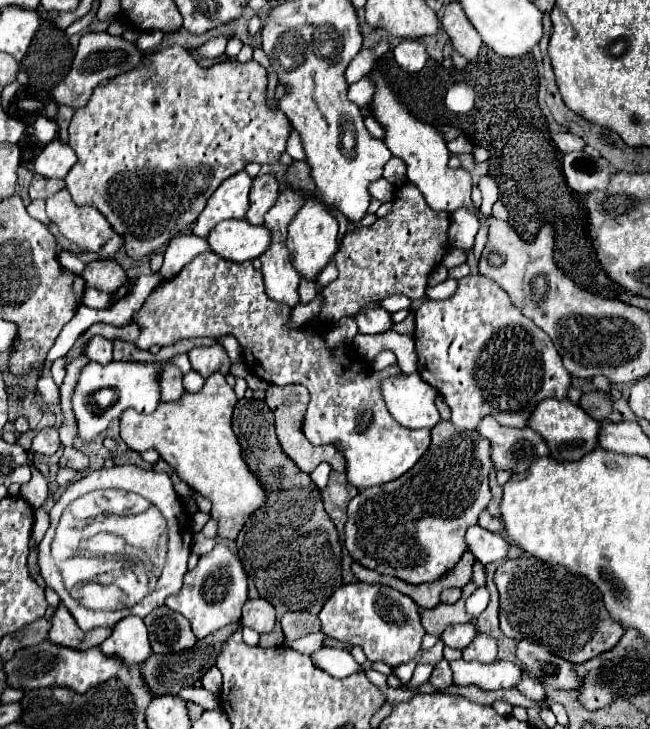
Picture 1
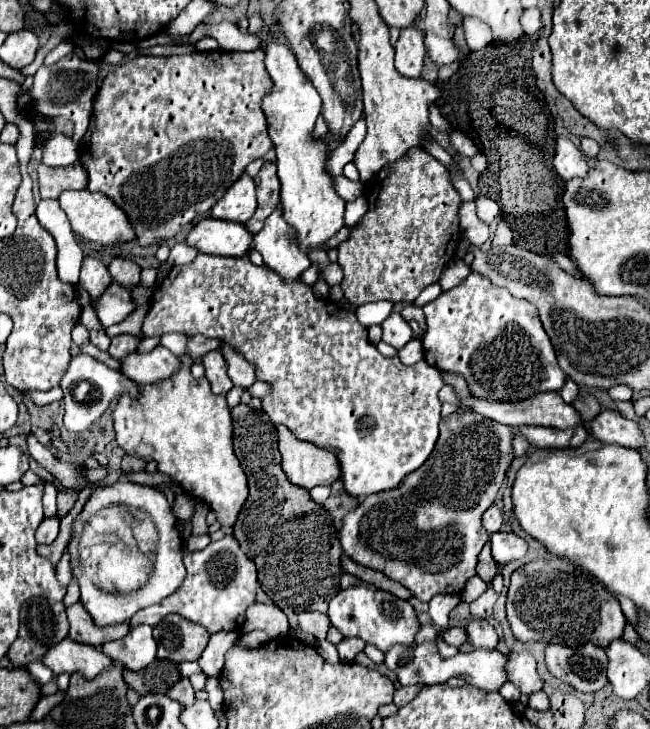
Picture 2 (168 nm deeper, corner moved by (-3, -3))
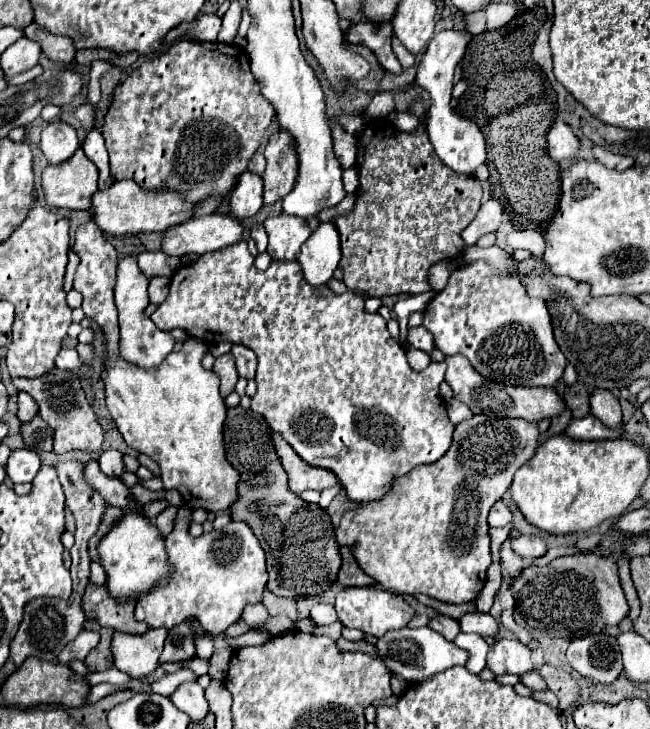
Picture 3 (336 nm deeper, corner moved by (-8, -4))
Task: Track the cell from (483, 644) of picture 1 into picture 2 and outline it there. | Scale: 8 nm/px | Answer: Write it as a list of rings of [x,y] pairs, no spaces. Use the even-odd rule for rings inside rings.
[[[474,619],[468,623],[466,627],[468,639],[474,645],[474,649],[496,649],[498,645],[498,635],[494,631],[494,627],[486,621],[486,619]]]

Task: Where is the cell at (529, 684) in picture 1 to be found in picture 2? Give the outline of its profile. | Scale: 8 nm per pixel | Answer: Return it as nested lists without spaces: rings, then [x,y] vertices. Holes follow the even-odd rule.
[[[530,653],[508,655],[508,671],[510,681],[520,689],[520,693],[532,695],[536,691],[542,691],[544,683],[536,673],[536,659]]]

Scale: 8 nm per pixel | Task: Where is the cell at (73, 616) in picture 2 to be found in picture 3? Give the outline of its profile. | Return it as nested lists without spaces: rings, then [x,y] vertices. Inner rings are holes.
[[[89,584],[83,596],[83,608],[87,618],[97,620],[101,626],[127,632],[127,634],[143,634],[149,630],[147,624],[137,622],[133,616],[135,600],[115,600],[111,598],[107,586]]]

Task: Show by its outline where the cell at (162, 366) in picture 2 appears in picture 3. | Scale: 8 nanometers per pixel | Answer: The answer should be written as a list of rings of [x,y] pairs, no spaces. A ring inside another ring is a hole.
[[[125,256],[117,264],[117,284],[115,284],[115,304],[119,312],[119,326],[121,326],[121,358],[127,362],[137,364],[141,368],[151,368],[161,364],[169,352],[175,348],[175,338],[169,332],[159,330],[151,318],[145,316],[145,308],[149,306],[147,298],[149,278],[139,270],[135,256]]]

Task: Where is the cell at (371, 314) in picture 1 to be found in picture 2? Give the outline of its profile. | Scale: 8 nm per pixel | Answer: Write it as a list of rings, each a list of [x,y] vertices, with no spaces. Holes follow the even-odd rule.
[[[400,313],[390,315],[390,319],[386,319],[382,323],[382,341],[400,349],[404,347],[408,341],[412,339],[412,331],[410,325],[400,317]]]

